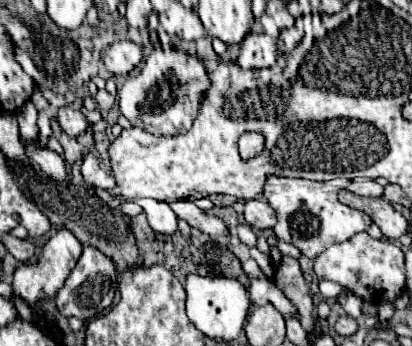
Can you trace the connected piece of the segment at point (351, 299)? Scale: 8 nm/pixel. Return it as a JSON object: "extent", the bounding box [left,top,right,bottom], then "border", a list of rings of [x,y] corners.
{"extent":[342,293,362,317],"border":[[[348,293],[348,299],[346,299],[346,303],[342,305],[344,307],[344,311],[350,315],[350,317],[358,317],[360,315],[360,305],[362,305],[362,299],[360,297],[356,297],[354,293]]]}

